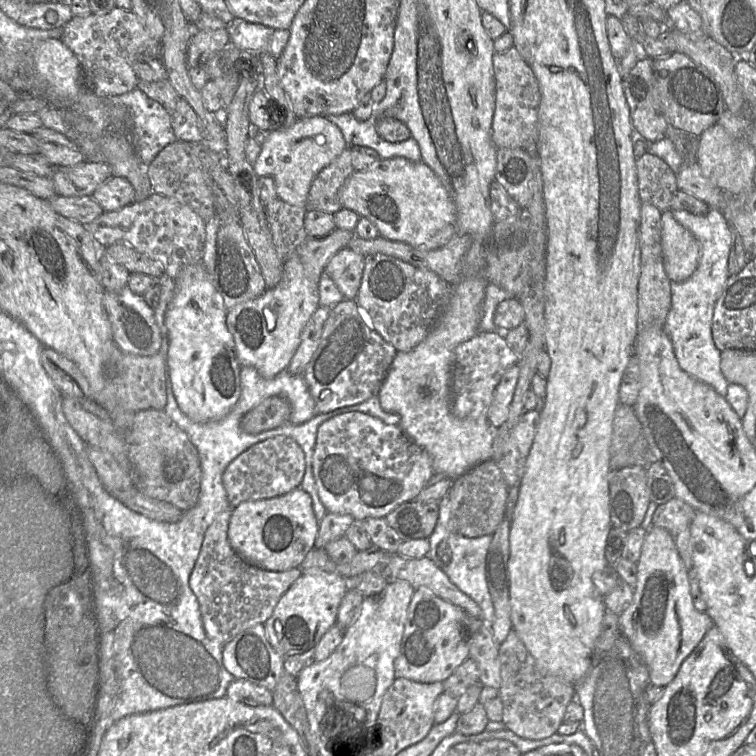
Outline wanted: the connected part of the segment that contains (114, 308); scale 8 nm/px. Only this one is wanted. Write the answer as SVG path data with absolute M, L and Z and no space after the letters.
M128 285L119 292L105 290L103 307L111 324L113 341L122 351L142 356L153 355L159 351L161 337L154 309L141 295L134 293Z

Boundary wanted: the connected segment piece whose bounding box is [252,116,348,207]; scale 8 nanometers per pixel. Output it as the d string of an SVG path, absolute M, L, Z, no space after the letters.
M325 116L299 118L289 129L271 130L252 165L258 178L270 176L274 179L279 199L293 206L306 207L315 177L347 147L339 127Z

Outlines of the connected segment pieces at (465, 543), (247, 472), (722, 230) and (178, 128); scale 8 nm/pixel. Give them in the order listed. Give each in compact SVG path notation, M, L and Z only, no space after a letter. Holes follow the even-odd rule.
M448 493L439 501L439 516L435 528L431 535L427 538L430 543L430 549L426 555L431 559L456 585L462 592L473 599L481 608L482 618L491 627L494 620L494 606L488 590L486 580L486 556L489 546L492 542L492 535L484 535L476 538L467 538L462 535L451 532L448 529L450 520L450 498ZM441 541L447 542L449 545L452 558L447 564L443 563L437 555L437 547Z
M278 435L258 442L232 460L223 473L222 482L229 506L286 494L299 487L304 470L304 453L292 438Z
M710 208L704 216L683 210L672 210L672 215L698 240L700 258L696 270L687 280L670 282L671 308L663 328L671 340L681 369L693 378L710 385L718 394L724 396L742 419L748 406L747 390L739 384L728 383L720 368L721 351L717 349L712 338L714 308L729 277L728 258L732 248L733 230L723 214L716 208Z
M179 98L171 118L173 132L178 141L201 142L204 140L203 124L184 98Z

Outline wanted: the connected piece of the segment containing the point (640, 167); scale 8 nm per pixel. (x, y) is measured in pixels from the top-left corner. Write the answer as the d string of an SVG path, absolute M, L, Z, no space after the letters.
M645 153L636 160L636 171L638 180L638 193L642 203L649 203L661 212L670 209L670 202L674 194L678 191L676 174L659 157Z

